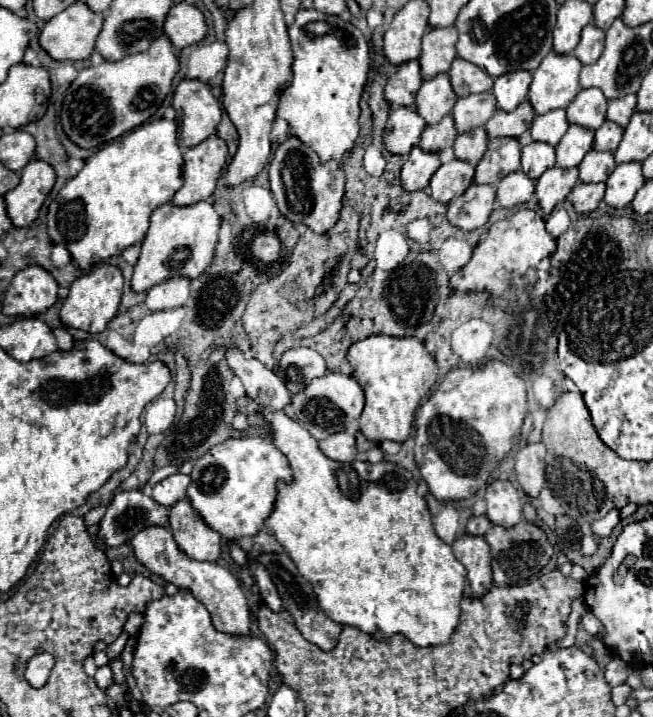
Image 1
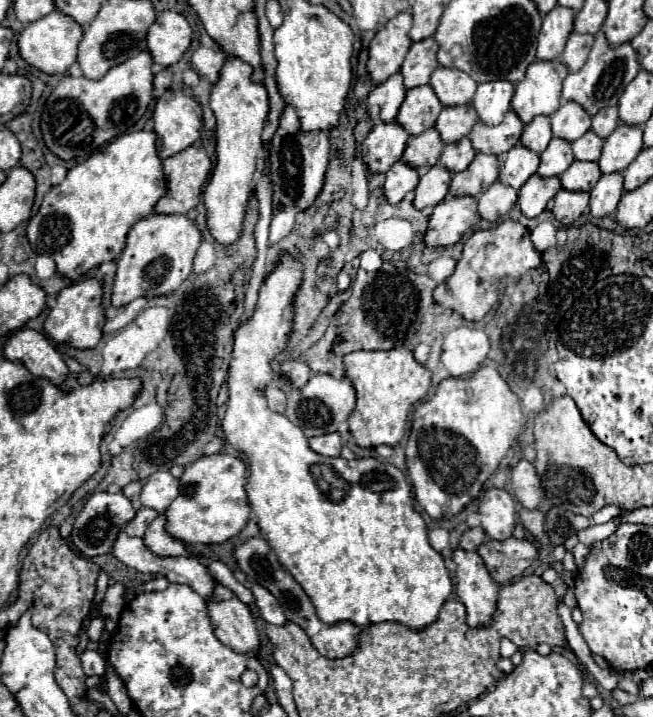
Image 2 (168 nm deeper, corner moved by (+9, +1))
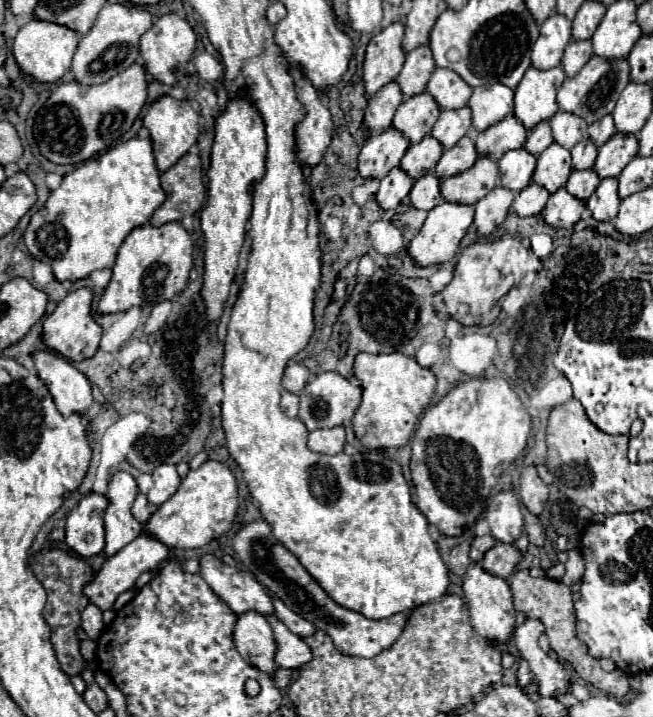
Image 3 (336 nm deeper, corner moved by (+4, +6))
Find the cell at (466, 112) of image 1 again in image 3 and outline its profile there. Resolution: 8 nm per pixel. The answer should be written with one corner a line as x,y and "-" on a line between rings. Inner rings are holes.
460,108
460,110
444,110
438,116
438,122
432,128
432,136
444,146
450,148
454,146
470,128
472,118
470,118
470,110
468,108

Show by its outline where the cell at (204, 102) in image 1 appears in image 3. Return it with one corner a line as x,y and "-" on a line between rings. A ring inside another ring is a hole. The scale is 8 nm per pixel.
162,96
148,108
148,112
144,114
144,126
150,132
154,158
156,158
156,168
160,172
166,172
170,166
174,166
190,150
190,146
198,140
198,134
200,134
200,124
198,122
200,122
198,112
186,100
176,100
176,98
170,98
170,96

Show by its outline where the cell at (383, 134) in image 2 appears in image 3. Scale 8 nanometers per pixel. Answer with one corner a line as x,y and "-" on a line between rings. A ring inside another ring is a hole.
394,128
372,134
358,156
358,174
362,178
382,180
392,168
400,164
408,146
410,144
406,142
406,138

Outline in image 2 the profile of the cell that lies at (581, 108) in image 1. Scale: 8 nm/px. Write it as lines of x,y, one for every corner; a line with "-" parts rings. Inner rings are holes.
563,103
553,115
551,115
551,127
553,135
575,141
583,133
591,129
591,117
583,107
577,107
577,103

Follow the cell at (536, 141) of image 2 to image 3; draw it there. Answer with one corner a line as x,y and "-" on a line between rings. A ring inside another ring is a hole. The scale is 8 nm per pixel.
540,122
536,128
530,130
524,148
526,148
530,154
540,156
552,142
554,142
554,138
552,138
552,132
550,132
550,124
548,124
548,122

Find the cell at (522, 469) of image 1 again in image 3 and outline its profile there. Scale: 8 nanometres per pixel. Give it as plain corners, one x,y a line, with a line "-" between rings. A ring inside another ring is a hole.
534,466
524,468
524,472
520,476
520,498
522,498
522,504
534,516
540,516
540,512
544,510
544,504
548,500
548,488
540,480
540,476
538,476

